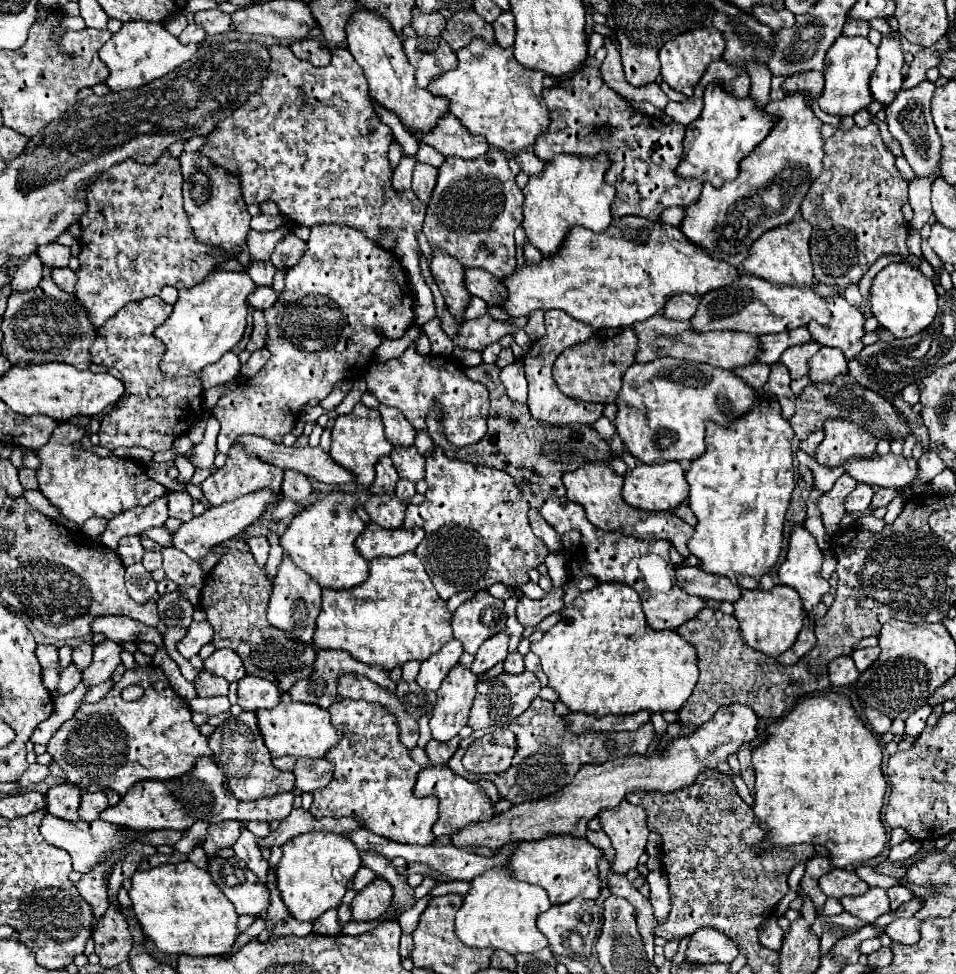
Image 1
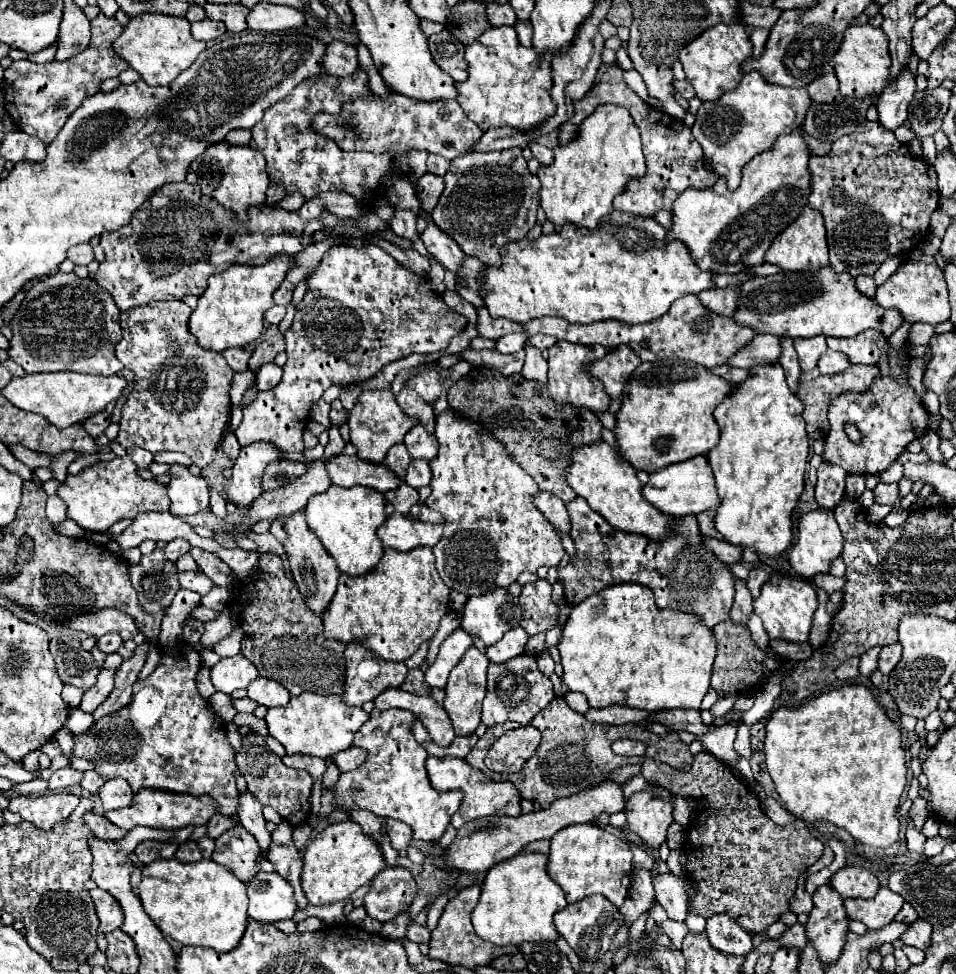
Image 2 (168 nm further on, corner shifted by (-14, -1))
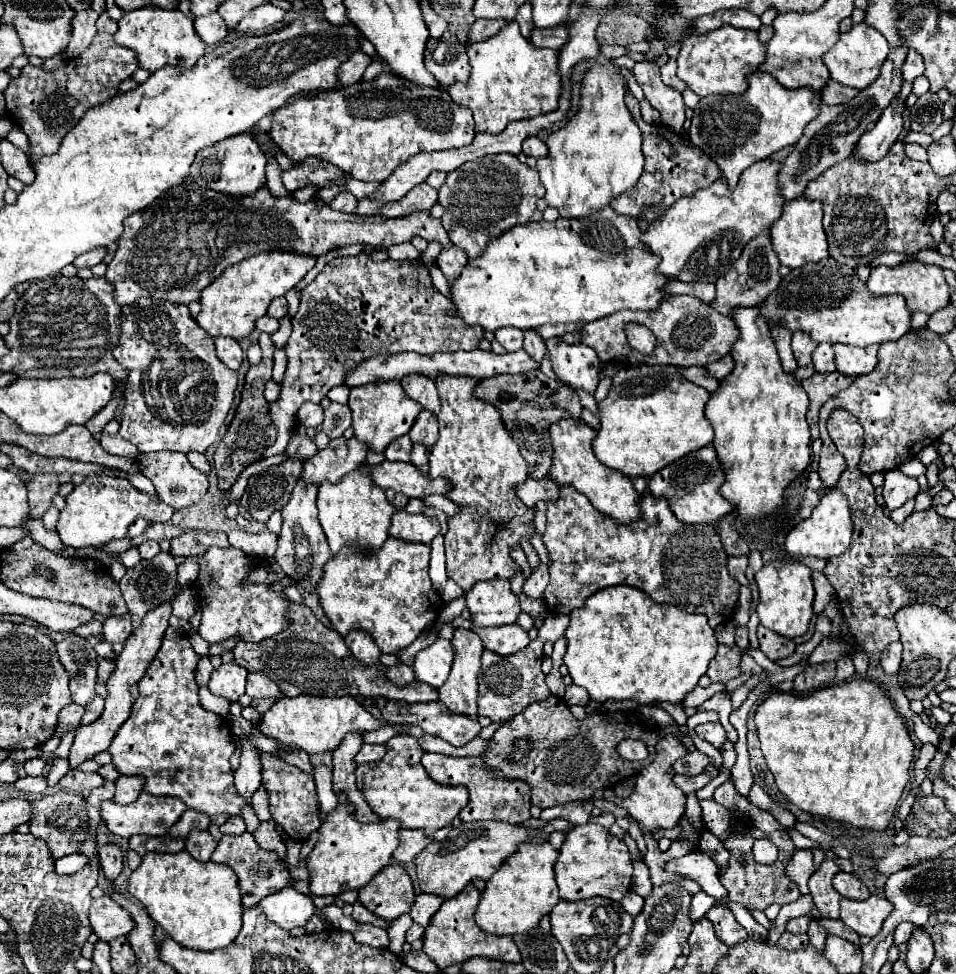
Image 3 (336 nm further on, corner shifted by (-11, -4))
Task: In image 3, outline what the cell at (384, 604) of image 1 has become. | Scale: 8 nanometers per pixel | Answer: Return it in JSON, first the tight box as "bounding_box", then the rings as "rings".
{"bounding_box":[317,536,443,654],"rings":[[[389,536],[383,548],[367,556],[363,552],[353,552],[353,548],[345,548],[333,556],[329,564],[325,564],[321,584],[317,584],[319,604],[333,630],[337,630],[341,636],[347,636],[351,630],[363,630],[371,634],[379,650],[385,654],[399,654],[405,650],[423,630],[435,624],[439,608],[443,608],[443,600],[429,578],[429,552],[431,546],[427,544],[401,544],[401,540],[393,540]]]}

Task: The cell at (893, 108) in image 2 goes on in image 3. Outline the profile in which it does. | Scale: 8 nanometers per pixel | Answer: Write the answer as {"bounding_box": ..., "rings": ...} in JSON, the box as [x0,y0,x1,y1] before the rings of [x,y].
{"bounding_box":[855,98,905,162],"rings":[[[893,98],[875,122],[875,128],[865,132],[865,136],[861,136],[861,140],[857,142],[855,156],[859,160],[873,162],[885,156],[885,152],[891,148],[891,144],[899,138],[903,130],[903,110],[905,102],[901,98]]]}

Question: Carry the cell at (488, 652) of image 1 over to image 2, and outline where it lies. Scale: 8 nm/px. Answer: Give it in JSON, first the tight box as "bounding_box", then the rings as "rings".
{"bounding_box":[486,627,528,663],"rings":[[[522,627],[510,629],[496,645],[486,647],[486,657],[488,657],[490,661],[494,661],[494,663],[508,661],[508,659],[512,659],[512,657],[524,653],[526,641],[528,641],[528,633],[524,633]]]}

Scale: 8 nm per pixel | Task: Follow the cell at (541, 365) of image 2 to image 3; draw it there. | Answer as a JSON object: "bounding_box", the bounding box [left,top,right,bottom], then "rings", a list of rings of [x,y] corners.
{"bounding_box":[523,330,545,362],"rings":[[[525,330],[525,346],[523,350],[535,360],[541,362],[545,356],[545,342],[541,336],[537,336],[533,330]]]}

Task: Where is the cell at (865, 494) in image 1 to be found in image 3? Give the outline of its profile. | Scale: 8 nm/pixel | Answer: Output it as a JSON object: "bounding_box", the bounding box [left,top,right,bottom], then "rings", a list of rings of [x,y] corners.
{"bounding_box":[883,468,919,510],"rings":[[[893,468],[885,472],[885,484],[883,484],[883,500],[887,510],[895,510],[903,506],[907,500],[915,498],[919,492],[919,484],[915,478],[905,476],[901,470]]]}

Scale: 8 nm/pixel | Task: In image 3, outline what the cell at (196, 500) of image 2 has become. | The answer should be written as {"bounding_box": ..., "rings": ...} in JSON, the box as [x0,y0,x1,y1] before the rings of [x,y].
{"bounding_box":[139,452,209,510],"rings":[[[181,452],[141,454],[139,464],[141,464],[141,472],[153,482],[161,502],[173,506],[175,510],[183,510],[183,508],[189,508],[189,506],[197,504],[205,496],[205,492],[207,492],[209,478],[203,472],[199,472],[197,468],[193,468],[189,464],[189,460],[185,458],[185,454],[181,454]]]}

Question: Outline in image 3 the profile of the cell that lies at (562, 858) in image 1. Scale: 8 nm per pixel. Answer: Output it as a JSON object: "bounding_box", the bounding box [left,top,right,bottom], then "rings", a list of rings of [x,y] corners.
{"bounding_box":[555,826,633,902],"rings":[[[573,826],[565,834],[559,858],[555,862],[555,880],[559,886],[559,896],[563,900],[575,902],[591,896],[603,896],[619,902],[631,890],[631,876],[633,864],[625,842],[611,836],[603,826]]]}

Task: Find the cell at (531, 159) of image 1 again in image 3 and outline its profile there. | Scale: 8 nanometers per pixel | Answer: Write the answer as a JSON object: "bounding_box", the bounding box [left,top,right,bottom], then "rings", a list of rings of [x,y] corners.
{"bounding_box":[523,138,547,158],"rings":[[[527,138],[523,144],[523,152],[525,156],[533,156],[533,158],[543,158],[547,154],[547,146],[541,138]]]}

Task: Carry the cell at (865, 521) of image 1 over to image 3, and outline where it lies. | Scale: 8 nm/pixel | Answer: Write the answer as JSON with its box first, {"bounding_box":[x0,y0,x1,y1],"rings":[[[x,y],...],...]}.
{"bounding_box":[889,500,913,524],"rings":[[[909,500],[909,502],[905,502],[901,508],[897,508],[897,510],[893,510],[889,516],[891,516],[891,520],[895,522],[895,524],[901,524],[911,512],[913,512],[913,500]]]}

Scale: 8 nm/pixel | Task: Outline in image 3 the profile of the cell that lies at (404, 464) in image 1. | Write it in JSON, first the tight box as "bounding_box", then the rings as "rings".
{"bounding_box":[409,410,439,448],"rings":[[[421,410],[421,414],[417,416],[413,428],[409,430],[409,438],[411,438],[413,444],[423,444],[425,448],[429,448],[437,442],[437,436],[439,436],[437,430],[439,430],[437,418],[431,412]]]}

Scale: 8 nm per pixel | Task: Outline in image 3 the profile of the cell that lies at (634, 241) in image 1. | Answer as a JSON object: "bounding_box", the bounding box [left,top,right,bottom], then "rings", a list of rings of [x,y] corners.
{"bounding_box":[451,206,671,332],"rings":[[[609,206],[601,212],[593,212],[593,216],[587,216],[585,220],[557,218],[555,222],[541,220],[511,228],[505,236],[491,240],[483,256],[469,260],[465,272],[451,284],[451,294],[465,322],[495,332],[505,326],[531,330],[543,324],[587,324],[619,310],[653,312],[665,298],[663,288],[669,282],[671,278],[657,270],[657,256],[641,242],[637,220],[613,212]]]}

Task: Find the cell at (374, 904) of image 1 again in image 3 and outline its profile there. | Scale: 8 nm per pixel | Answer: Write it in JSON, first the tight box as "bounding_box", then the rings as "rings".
{"bounding_box":[359,864,415,922],"rings":[[[389,864],[365,888],[359,890],[359,902],[375,916],[393,922],[409,912],[415,892],[409,874],[399,864]]]}

